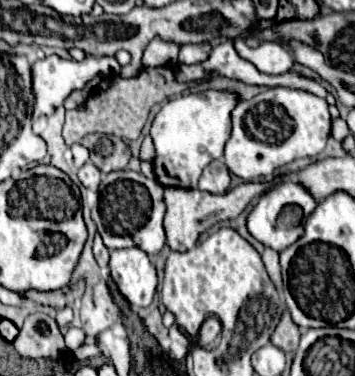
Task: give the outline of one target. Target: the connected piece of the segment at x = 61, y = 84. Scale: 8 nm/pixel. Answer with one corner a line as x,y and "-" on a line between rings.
50,55
46,59
38,59
30,67
32,71
32,93
34,93
34,119
40,115
52,115
56,107
64,103
64,99
74,91
82,89
94,75
118,75
120,73
120,63
116,61
114,55
110,57
86,57
84,61
72,61
72,59
62,59
58,55

